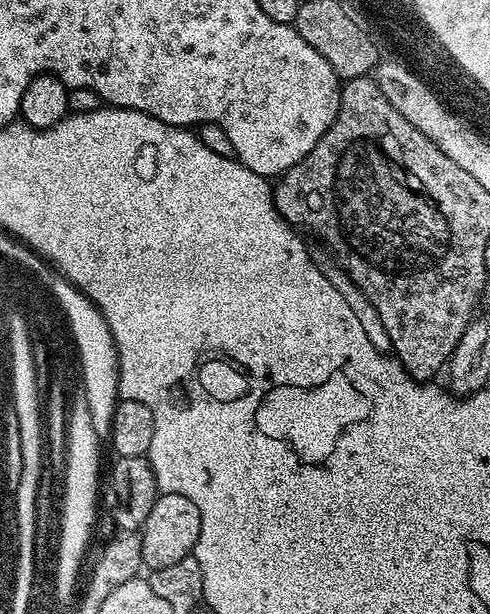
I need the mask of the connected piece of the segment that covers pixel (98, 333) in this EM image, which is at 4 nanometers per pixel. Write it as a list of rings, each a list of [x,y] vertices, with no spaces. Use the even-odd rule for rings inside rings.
[[[64,277],[58,280],[57,285],[58,291],[54,302],[65,315],[79,366],[83,394],[89,405],[93,431],[101,441],[105,441],[111,436],[114,411],[120,400],[119,354],[116,351],[115,340],[112,332],[109,331],[108,321],[104,319],[87,294],[81,292]]]

